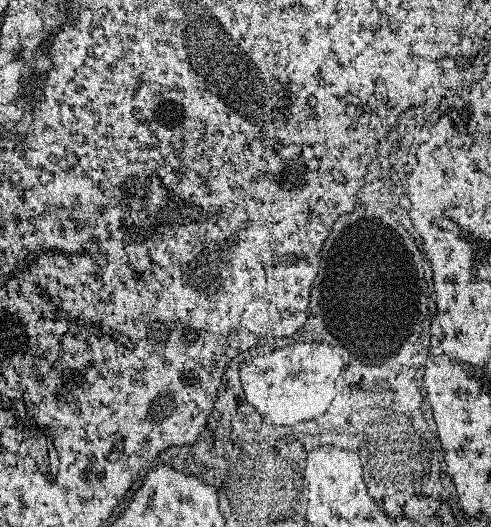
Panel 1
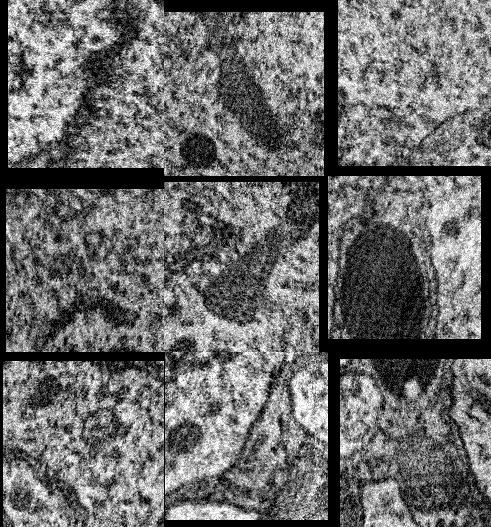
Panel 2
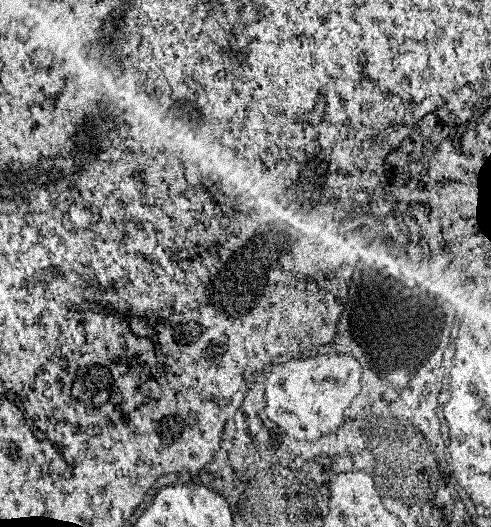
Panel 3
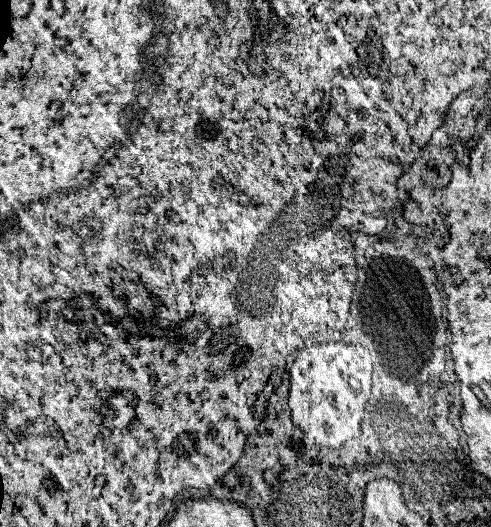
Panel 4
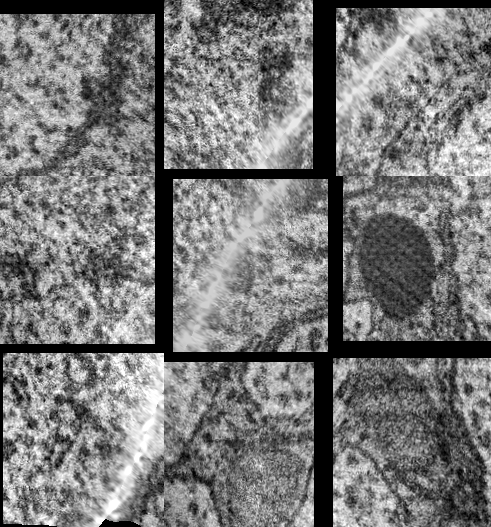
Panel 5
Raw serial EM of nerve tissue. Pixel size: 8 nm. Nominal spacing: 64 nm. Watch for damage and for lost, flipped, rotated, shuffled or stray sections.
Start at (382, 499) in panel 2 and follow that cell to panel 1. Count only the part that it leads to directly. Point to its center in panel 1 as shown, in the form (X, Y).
(339, 502)

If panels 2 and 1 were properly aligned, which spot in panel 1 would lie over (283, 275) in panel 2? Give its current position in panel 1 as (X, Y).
(260, 248)

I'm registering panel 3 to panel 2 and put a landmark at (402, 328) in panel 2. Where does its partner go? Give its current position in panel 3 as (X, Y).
(417, 336)

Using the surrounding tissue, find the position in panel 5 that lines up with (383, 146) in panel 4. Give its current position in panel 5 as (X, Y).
(373, 114)

